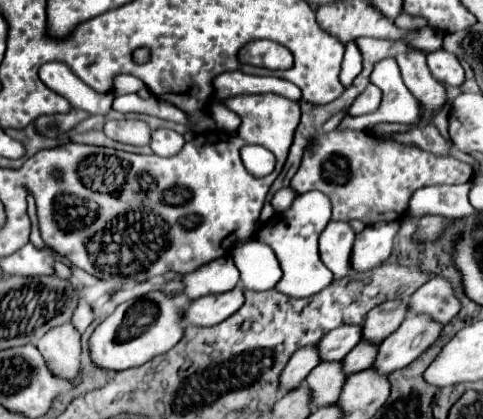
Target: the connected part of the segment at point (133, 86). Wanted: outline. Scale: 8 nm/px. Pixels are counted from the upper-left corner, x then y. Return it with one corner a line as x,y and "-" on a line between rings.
118,75
114,79
114,95
126,95
126,93
138,93
144,87
144,83
134,75

